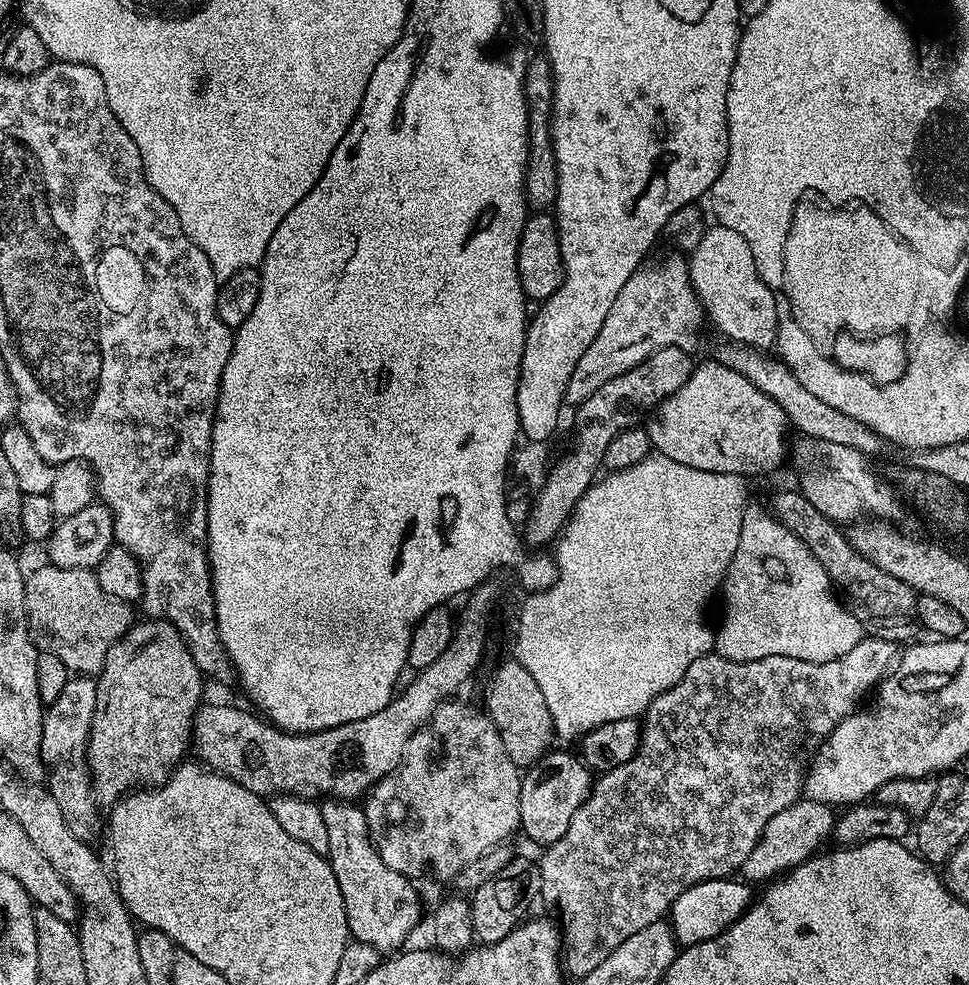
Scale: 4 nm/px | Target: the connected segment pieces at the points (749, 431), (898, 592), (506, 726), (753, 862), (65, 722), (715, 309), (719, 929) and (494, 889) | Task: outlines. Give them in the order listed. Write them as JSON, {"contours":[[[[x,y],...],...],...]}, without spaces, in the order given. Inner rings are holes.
{"contours":[[[[708,358],[705,364],[697,363],[687,382],[674,390],[668,400],[657,404],[647,420],[648,437],[653,449],[661,456],[674,458],[674,462],[682,462],[682,466],[694,466],[694,470],[753,478],[763,472],[774,471],[783,462],[784,456],[786,460],[784,428],[787,429],[789,423],[782,406],[778,406],[774,398],[762,394],[762,390],[758,390],[750,378],[742,378],[738,370],[730,370],[730,366],[715,358]]],[[[776,492],[772,496],[770,511],[777,520],[793,532],[800,541],[810,549],[818,562],[832,579],[833,585],[842,593],[848,611],[858,618],[860,627],[874,640],[911,641],[922,625],[918,618],[917,593],[912,591],[906,582],[894,578],[894,574],[886,574],[886,570],[878,570],[870,558],[858,554],[854,546],[842,531],[841,525],[823,516],[817,508],[805,498],[803,492]]],[[[509,658],[497,666],[496,673],[492,676],[492,685],[488,688],[486,712],[492,717],[492,724],[502,738],[502,746],[506,746],[506,754],[510,754],[510,758],[515,762],[517,768],[521,770],[531,768],[541,756],[553,747],[554,733],[550,710],[546,710],[546,698],[542,698],[542,689],[539,688],[538,682],[534,682],[530,670],[526,670],[526,666],[522,666],[519,660]]],[[[801,798],[786,810],[774,814],[774,818],[770,818],[770,822],[766,824],[766,830],[762,830],[754,850],[750,850],[750,858],[746,858],[742,869],[743,879],[748,882],[772,882],[791,872],[821,851],[820,843],[827,836],[829,839],[833,835],[837,819],[833,805],[807,798]]],[[[69,675],[62,694],[58,694],[58,698],[47,705],[40,743],[40,756],[47,768],[47,791],[52,793],[54,802],[58,802],[70,830],[74,830],[77,838],[85,842],[92,842],[100,832],[101,809],[92,791],[92,772],[88,769],[88,739],[97,702],[98,690],[93,677]]],[[[721,224],[705,227],[702,242],[698,242],[687,261],[690,282],[696,297],[700,299],[700,305],[704,307],[705,317],[724,335],[723,339],[734,344],[746,344],[750,348],[771,349],[776,342],[776,299],[754,266],[754,254],[750,254],[746,238]]],[[[725,878],[703,880],[690,886],[682,894],[678,894],[670,909],[670,923],[672,932],[676,935],[677,945],[689,948],[722,935],[731,924],[738,922],[738,918],[742,918],[744,912],[752,907],[754,903],[752,888],[753,885],[743,879]]],[[[514,858],[490,882],[483,884],[471,893],[472,917],[474,918],[474,937],[481,945],[502,942],[512,931],[519,928],[529,915],[528,907],[537,903],[540,895],[539,863]]]]}

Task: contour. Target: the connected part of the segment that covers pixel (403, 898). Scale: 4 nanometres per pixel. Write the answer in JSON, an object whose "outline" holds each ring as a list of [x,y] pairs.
{"outline":[[[328,798],[320,804],[320,809],[330,842],[326,859],[338,878],[342,902],[346,902],[346,922],[351,939],[366,942],[382,954],[403,949],[404,939],[420,924],[420,896],[412,885],[415,883],[382,862],[359,803]]]}

